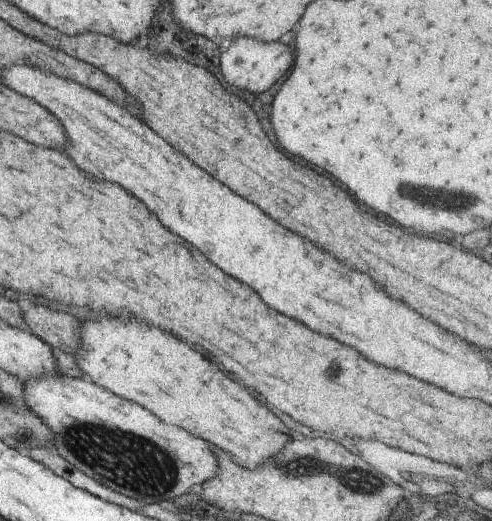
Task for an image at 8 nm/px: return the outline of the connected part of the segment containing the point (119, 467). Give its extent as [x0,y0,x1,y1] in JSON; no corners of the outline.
[23,374,218,505]

